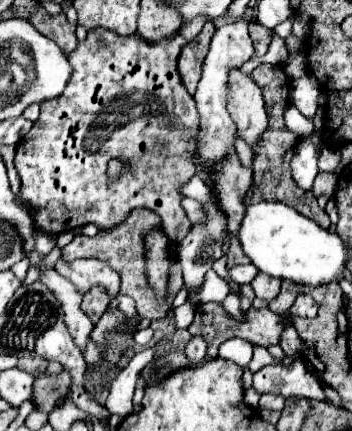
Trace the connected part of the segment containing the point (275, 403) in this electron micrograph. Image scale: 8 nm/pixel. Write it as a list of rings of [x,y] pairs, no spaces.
[[[263,394],[259,400],[259,408],[267,408],[267,410],[281,410],[283,404],[285,404],[285,398],[275,394]]]

